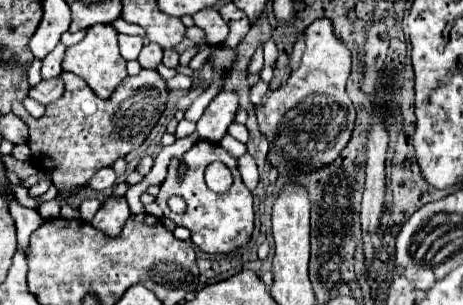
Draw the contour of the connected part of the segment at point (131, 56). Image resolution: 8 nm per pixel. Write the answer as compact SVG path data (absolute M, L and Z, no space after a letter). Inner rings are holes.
M120 34L118 40L120 40L120 54L124 56L124 60L136 60L142 50L142 38Z

